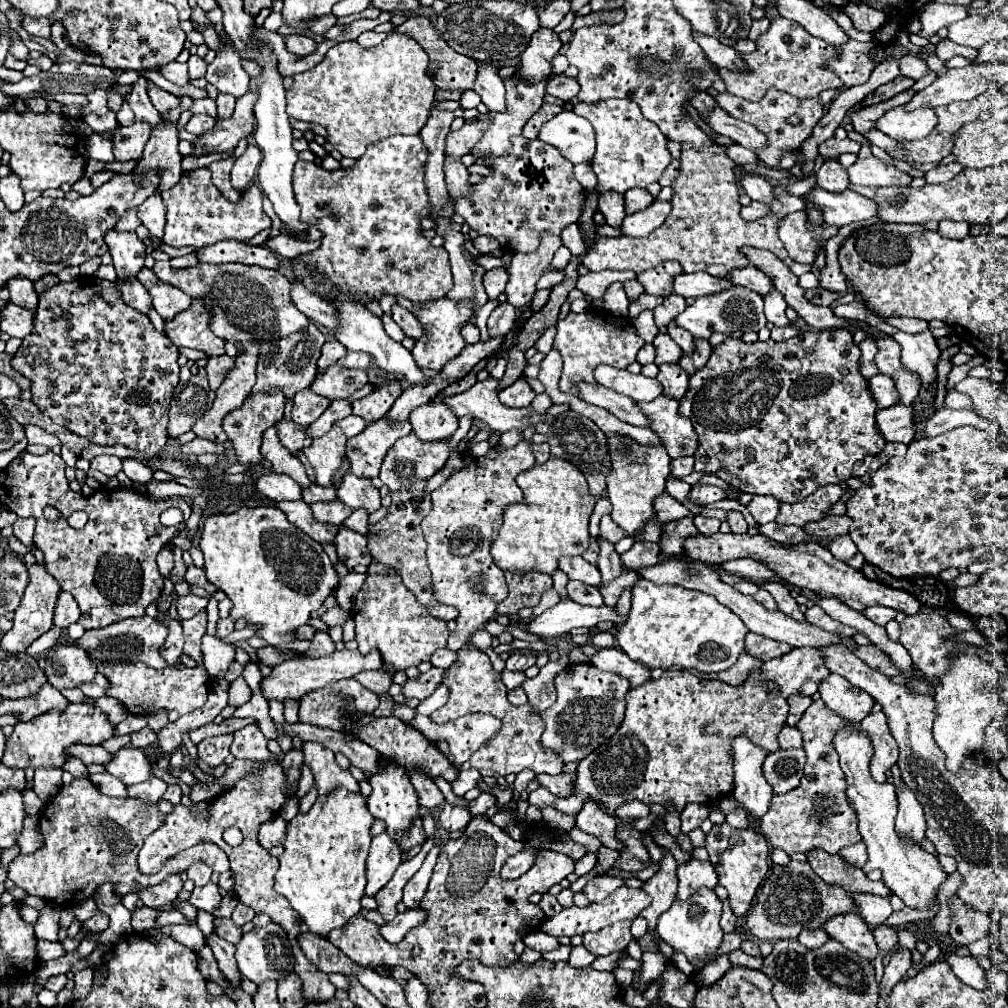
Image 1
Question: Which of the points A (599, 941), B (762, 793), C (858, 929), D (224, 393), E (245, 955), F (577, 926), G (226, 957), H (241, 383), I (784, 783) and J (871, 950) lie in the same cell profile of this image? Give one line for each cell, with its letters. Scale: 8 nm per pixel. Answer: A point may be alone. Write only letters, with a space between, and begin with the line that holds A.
A
B
C J
D H
E
F
G
I

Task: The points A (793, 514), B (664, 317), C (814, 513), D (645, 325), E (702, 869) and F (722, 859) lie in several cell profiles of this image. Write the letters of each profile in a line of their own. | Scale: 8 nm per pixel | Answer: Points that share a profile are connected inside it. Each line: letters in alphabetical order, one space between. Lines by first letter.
A C
B
D
E
F

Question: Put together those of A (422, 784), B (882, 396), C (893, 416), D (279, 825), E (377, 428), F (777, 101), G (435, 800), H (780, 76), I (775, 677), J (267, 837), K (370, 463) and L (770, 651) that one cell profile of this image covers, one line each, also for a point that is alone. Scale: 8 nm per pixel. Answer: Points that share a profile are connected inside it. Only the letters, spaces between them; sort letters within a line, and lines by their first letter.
A G
B
C
D J
E K
F
H
I
L

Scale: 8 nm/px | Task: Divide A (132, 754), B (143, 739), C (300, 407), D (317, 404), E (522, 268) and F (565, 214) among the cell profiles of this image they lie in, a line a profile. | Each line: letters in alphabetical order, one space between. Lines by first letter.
A
B
C D
E
F

